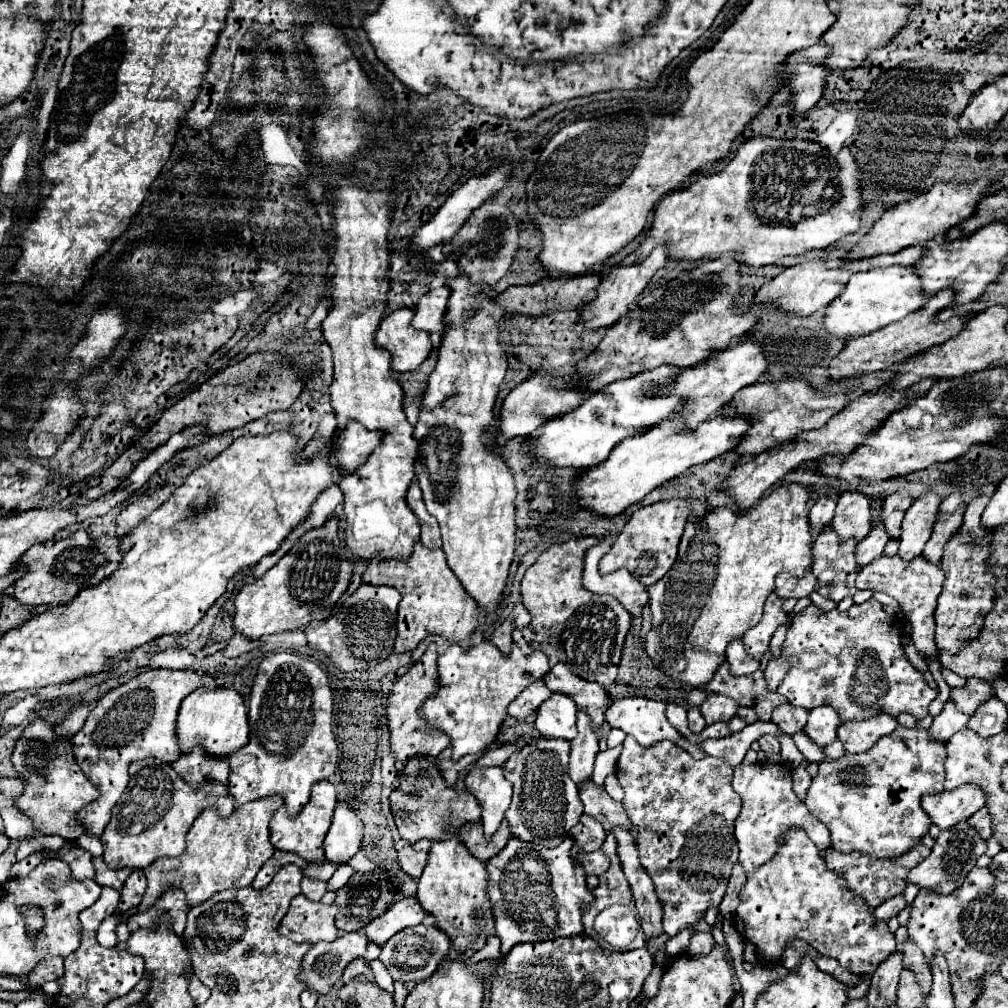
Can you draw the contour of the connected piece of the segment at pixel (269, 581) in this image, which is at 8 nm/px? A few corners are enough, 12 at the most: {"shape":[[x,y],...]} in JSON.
{"shape":[[337,525],[239,591],[247,639],[323,621],[349,585]]}

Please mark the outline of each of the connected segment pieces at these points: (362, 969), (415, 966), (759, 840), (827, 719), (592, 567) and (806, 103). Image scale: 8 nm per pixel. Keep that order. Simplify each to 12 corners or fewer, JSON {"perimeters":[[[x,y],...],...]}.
{"perimeters":[[[355,959],[347,965],[341,983],[347,985],[357,975],[366,976],[375,983],[373,973],[363,959]],[[437,927],[393,935],[379,959],[397,981],[423,981],[449,953]],[[781,763],[739,765],[739,863],[755,869],[803,829],[823,851],[827,827],[791,789]],[[809,711],[805,735],[821,749],[837,739],[837,711]],[[605,537],[587,551],[583,587],[613,595],[633,617],[649,603],[645,587],[627,569],[599,575],[611,549]],[[813,45],[787,59],[791,95],[779,91],[769,105],[789,101],[809,111],[823,97],[831,49]]]}

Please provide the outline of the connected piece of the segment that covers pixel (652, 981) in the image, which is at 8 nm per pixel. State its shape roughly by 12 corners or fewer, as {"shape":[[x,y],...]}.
{"shape":[[653,967],[645,979],[643,993],[647,999],[655,997],[659,991],[659,981],[663,967]]}

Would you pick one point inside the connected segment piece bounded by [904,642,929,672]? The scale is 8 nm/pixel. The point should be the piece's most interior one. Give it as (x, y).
(917, 661)

